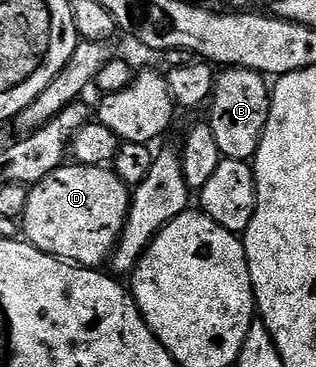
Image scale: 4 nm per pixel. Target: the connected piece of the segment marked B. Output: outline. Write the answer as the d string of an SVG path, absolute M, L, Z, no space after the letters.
M232 66L223 69L214 79L214 92L210 96L208 111L210 119L208 125L212 136L216 136L218 153L222 158L231 158L241 162L250 162L255 152L258 151L258 141L262 139L262 133L266 127L266 121L270 115L271 87L266 86L267 79L254 70L245 70L243 66Z

